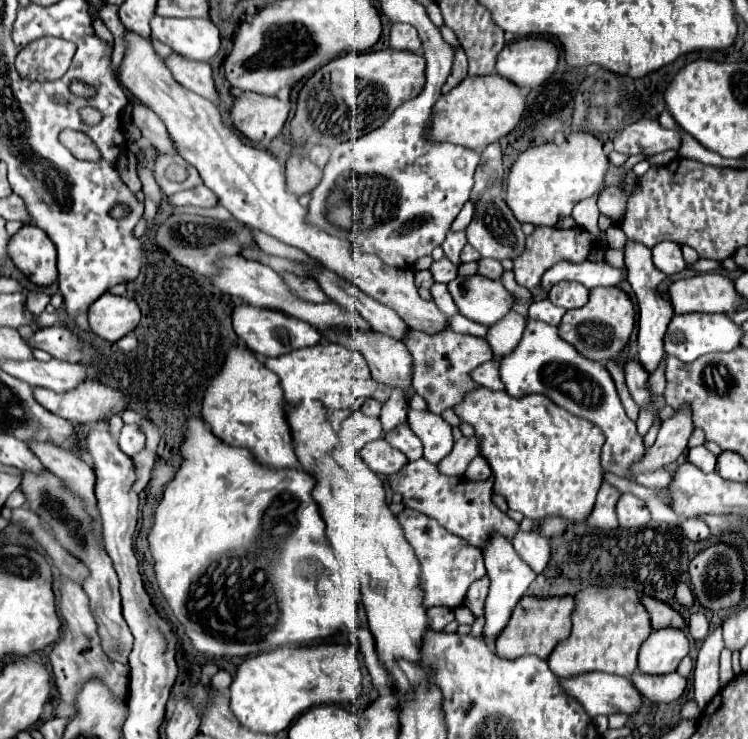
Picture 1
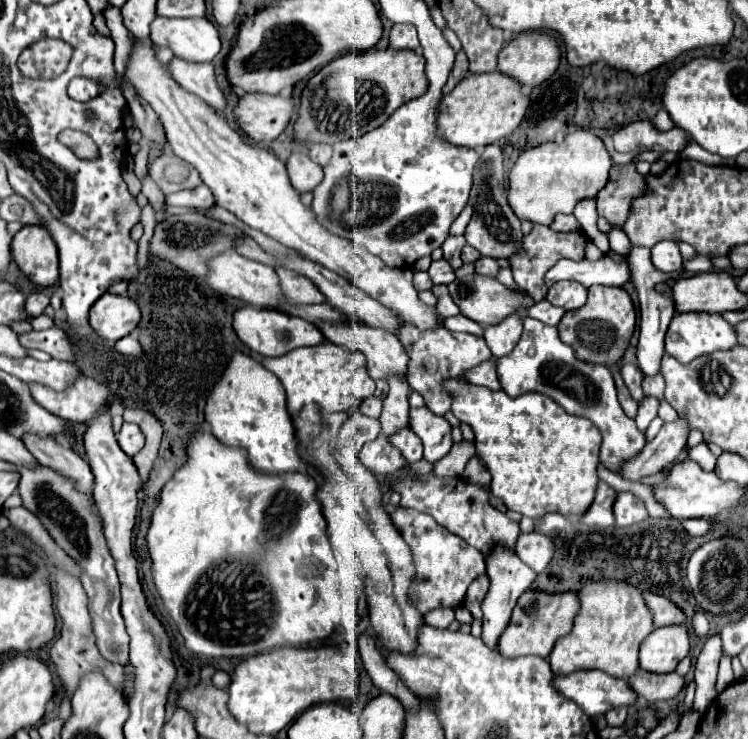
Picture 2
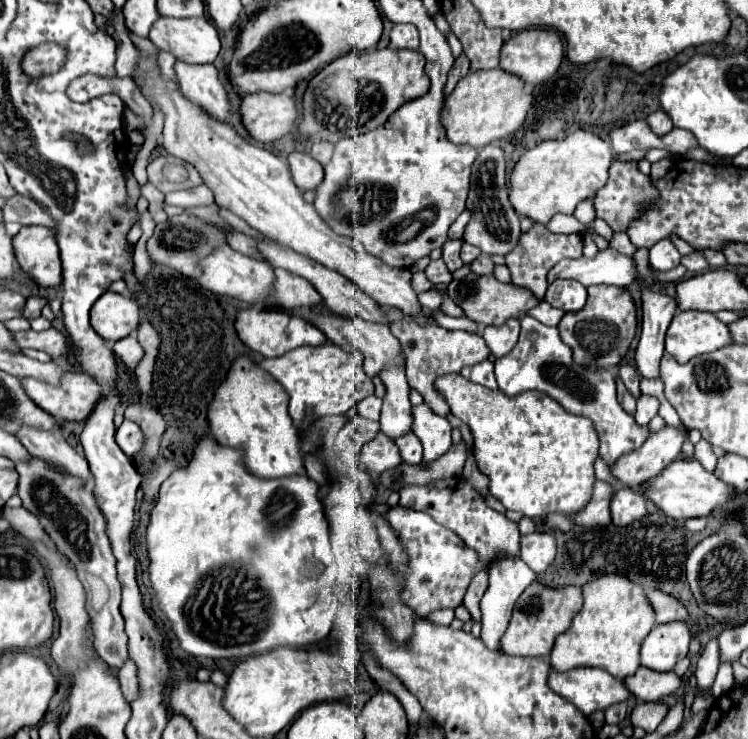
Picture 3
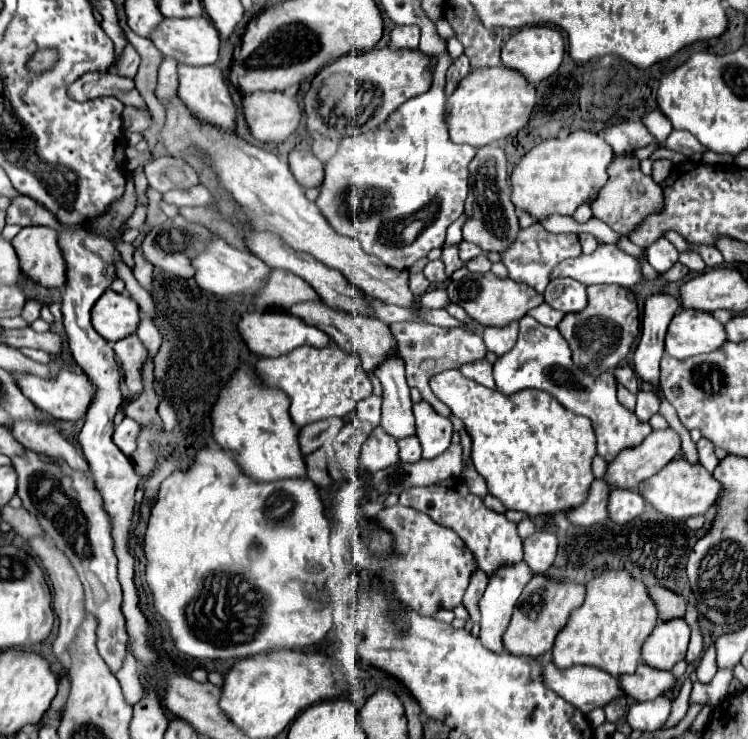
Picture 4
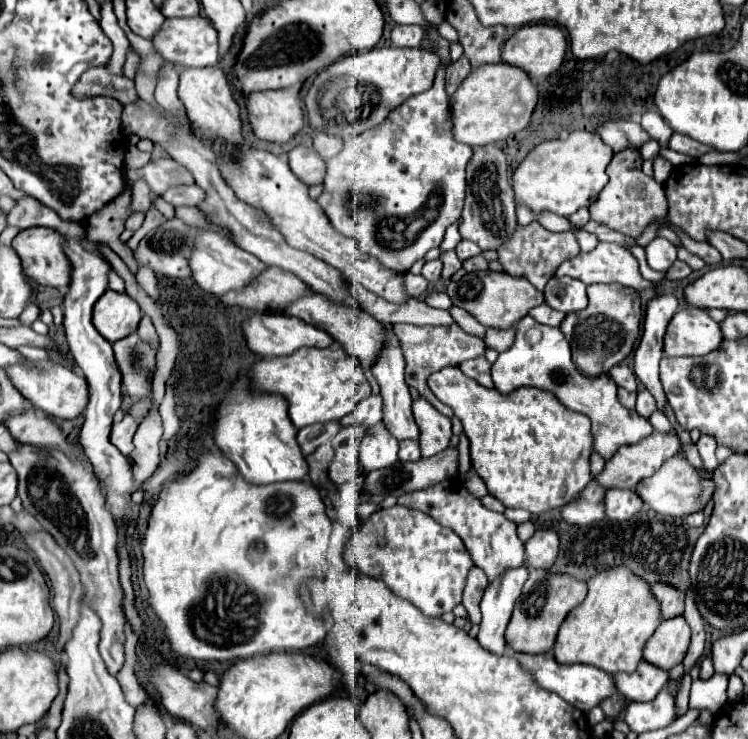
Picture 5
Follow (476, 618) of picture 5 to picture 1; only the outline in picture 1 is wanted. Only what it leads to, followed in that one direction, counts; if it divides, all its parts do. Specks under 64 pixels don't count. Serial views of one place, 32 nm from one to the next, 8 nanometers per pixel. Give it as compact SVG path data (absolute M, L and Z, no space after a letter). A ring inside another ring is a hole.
M484 576L480 578L478 582L474 582L470 588L468 588L468 594L466 594L466 600L464 600L464 606L476 616L484 616L484 598L488 594L488 588L490 588L490 580Z

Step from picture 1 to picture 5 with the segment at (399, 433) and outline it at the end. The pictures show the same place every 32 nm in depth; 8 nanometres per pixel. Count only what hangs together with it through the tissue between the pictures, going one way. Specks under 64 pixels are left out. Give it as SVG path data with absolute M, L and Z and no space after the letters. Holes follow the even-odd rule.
M402 440L400 442L398 458L402 462L414 462L414 460L418 460L420 458L420 446L418 446L418 442L406 442L406 440Z

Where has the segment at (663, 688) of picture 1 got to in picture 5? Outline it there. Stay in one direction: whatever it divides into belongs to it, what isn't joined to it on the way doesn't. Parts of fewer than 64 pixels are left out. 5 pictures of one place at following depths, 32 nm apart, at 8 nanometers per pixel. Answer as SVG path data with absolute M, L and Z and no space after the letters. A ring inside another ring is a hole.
M640 660L638 668L632 674L614 674L616 690L626 700L646 702L650 698L656 698L658 690L668 686L668 672L660 670L656 666L650 666L650 662Z

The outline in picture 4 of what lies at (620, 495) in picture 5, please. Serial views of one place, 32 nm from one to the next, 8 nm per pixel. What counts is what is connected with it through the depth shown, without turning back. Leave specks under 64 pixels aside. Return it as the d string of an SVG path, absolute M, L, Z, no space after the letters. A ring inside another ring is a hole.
M612 488L608 494L608 518L616 524L630 522L638 514L642 514L644 506L646 506L644 498L634 490Z

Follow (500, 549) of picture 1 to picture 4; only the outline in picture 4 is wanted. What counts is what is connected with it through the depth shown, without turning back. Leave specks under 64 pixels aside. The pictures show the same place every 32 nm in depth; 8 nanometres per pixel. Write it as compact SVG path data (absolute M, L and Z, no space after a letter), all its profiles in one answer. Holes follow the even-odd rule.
M520 562L520 566L510 566L508 570L502 570L502 574L496 574L496 578L490 578L490 584L480 600L482 620L478 638L484 648L496 654L504 652L502 636L528 578L532 578L532 572L526 562Z

